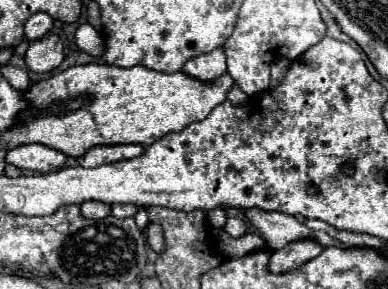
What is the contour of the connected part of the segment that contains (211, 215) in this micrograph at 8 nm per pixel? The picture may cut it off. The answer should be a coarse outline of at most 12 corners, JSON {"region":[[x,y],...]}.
{"region":[[214,208],[206,212],[212,226],[222,228],[226,210]]}

